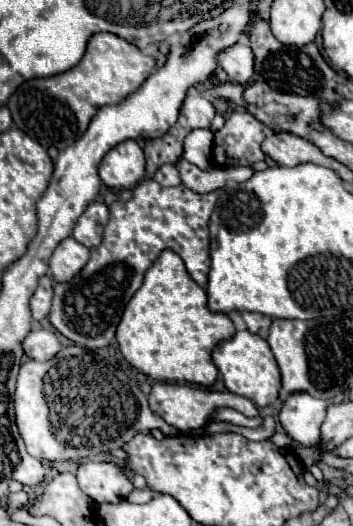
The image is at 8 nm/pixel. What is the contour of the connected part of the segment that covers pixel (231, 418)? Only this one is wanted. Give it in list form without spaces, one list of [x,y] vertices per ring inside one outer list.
[[[215,409],[209,423],[213,423],[213,421],[225,421],[225,423],[239,425],[239,427],[259,427],[261,425],[261,417],[249,419],[245,415],[239,415],[239,411],[235,411],[235,409]]]

